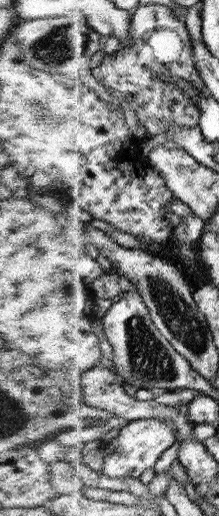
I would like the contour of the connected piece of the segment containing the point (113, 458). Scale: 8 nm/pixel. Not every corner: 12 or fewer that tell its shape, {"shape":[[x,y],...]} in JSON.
{"shape":[[174,421],[124,422],[105,445],[104,479],[156,468],[179,442]]}

